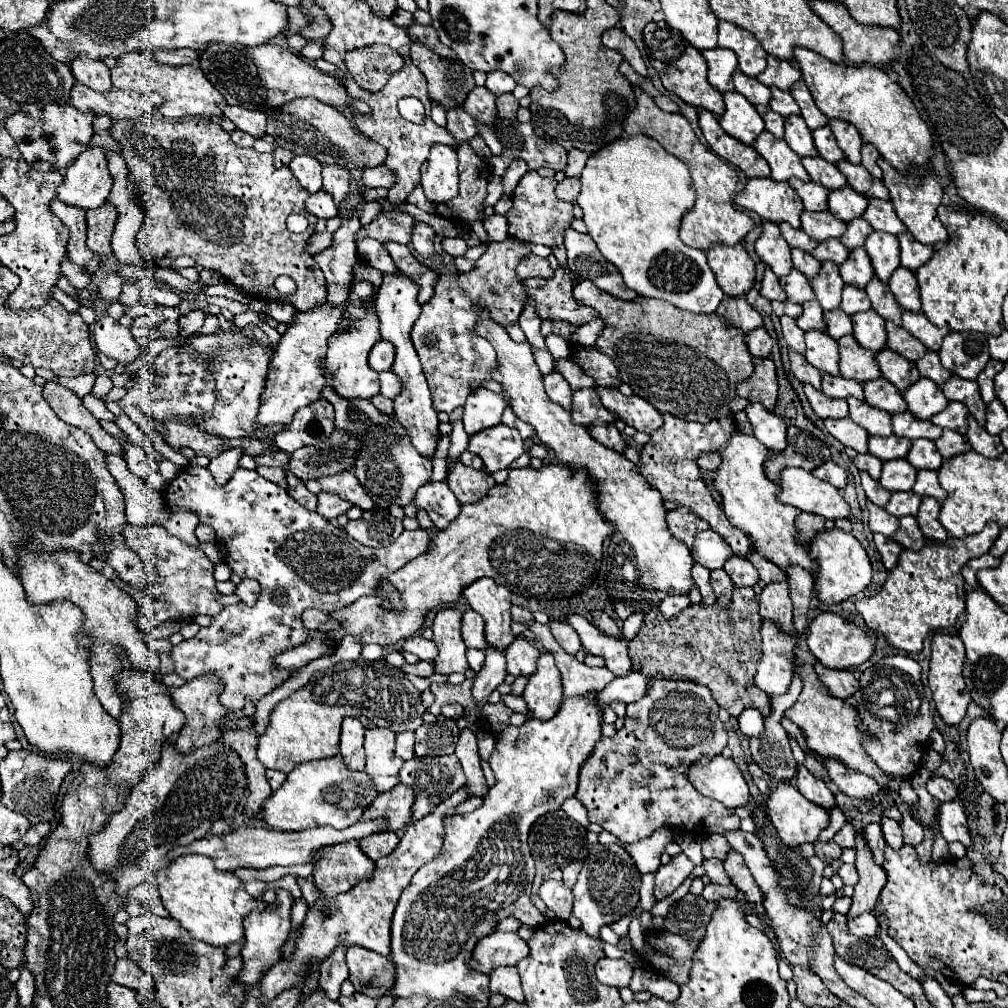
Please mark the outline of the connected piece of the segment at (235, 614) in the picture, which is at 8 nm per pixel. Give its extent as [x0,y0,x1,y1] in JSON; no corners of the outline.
[161,466,431,712]

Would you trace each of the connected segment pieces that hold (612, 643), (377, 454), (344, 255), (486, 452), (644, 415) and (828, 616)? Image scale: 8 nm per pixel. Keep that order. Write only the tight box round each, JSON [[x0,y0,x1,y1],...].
[[559,614,631,676],[321,386,433,508],[315,206,361,306],[467,424,525,472],[597,388,663,434],[807,612,875,668]]

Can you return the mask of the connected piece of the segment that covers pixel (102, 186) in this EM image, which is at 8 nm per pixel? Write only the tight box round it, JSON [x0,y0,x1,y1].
[57,148,113,210]

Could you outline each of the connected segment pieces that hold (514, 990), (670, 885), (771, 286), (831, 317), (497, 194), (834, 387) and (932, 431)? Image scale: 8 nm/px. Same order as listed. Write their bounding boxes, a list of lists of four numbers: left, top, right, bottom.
[[491,966,523,1002],[655,852,695,900],[761,270,785,300],[823,308,853,340],[485,176,503,206],[823,374,863,400],[893,412,943,440]]

